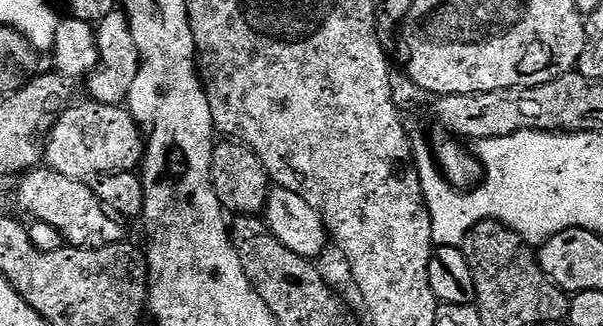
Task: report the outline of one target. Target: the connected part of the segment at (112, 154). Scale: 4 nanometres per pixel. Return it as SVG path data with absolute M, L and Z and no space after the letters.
M74 103L62 112L45 141L44 163L59 174L67 174L67 178L86 182L113 172L134 171L133 151L137 148L137 136L133 133L134 125L125 124L126 109L115 104L89 103Z

